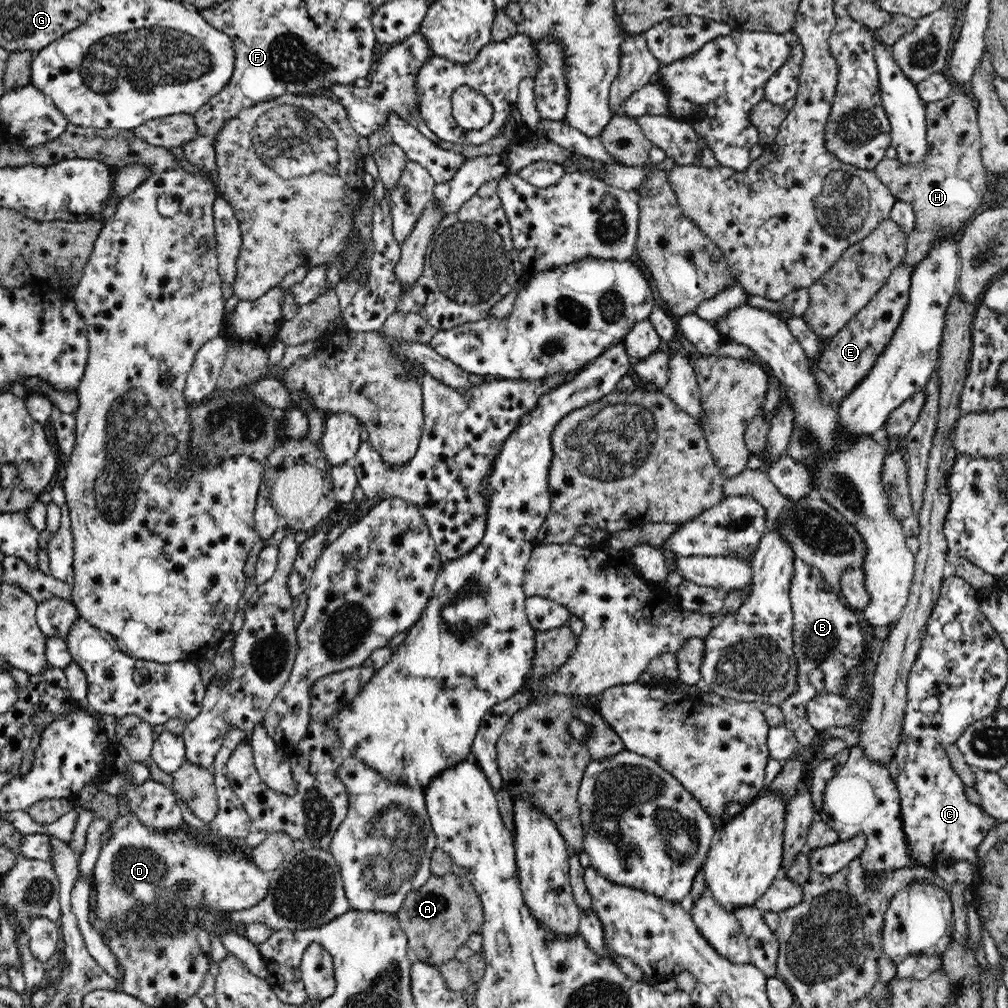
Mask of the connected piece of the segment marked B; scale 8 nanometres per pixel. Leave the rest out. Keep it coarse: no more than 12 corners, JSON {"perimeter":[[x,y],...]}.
{"perimeter":[[795,558],[789,595],[796,690],[778,705],[806,747],[819,689],[841,694],[861,618]]}

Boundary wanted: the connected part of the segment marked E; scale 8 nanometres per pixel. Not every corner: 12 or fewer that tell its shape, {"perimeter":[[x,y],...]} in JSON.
{"perimeter":[[912,266],[833,337],[814,375],[838,405],[888,346],[908,302]]}

